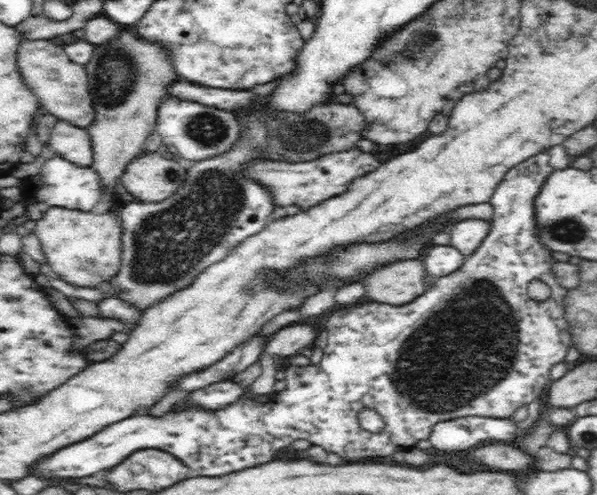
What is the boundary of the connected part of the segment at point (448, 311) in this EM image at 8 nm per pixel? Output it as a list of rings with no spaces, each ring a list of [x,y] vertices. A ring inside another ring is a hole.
[[[546,149],[537,152],[536,155],[525,159],[522,163],[516,164],[510,168],[504,179],[497,185],[489,202],[492,204],[494,214],[489,220],[488,235],[482,240],[482,243],[476,248],[472,255],[469,255],[461,263],[460,267],[448,275],[438,277],[433,287],[428,288],[423,295],[414,299],[411,303],[405,304],[404,307],[388,307],[382,303],[362,303],[362,305],[354,305],[354,307],[346,307],[340,309],[336,313],[332,313],[326,323],[327,345],[323,348],[323,357],[318,365],[308,366],[290,366],[285,372],[286,389],[276,393],[276,398],[268,405],[258,405],[255,398],[248,397],[246,401],[233,403],[231,406],[224,407],[224,411],[218,410],[214,415],[208,415],[204,411],[186,411],[184,415],[166,415],[165,417],[152,417],[150,415],[134,414],[123,421],[114,423],[102,431],[97,431],[94,435],[88,436],[86,439],[68,445],[64,449],[58,449],[56,453],[40,459],[34,465],[34,475],[38,477],[46,477],[46,479],[76,479],[76,477],[88,477],[94,473],[100,473],[104,470],[110,470],[124,461],[124,458],[132,455],[133,452],[143,450],[144,448],[159,448],[165,452],[171,452],[178,459],[184,459],[184,463],[188,463],[189,469],[194,477],[204,475],[204,477],[218,477],[218,475],[226,475],[234,473],[234,471],[242,471],[246,467],[254,467],[266,461],[272,461],[276,457],[276,453],[283,447],[288,447],[292,441],[296,439],[306,439],[312,445],[322,446],[328,453],[336,453],[342,461],[350,459],[370,459],[370,457],[382,457],[382,455],[392,455],[396,451],[402,451],[404,447],[412,447],[422,439],[428,439],[428,433],[432,431],[432,425],[436,425],[438,421],[450,421],[450,419],[458,419],[458,417],[474,417],[507,419],[518,407],[532,403],[538,395],[541,395],[546,389],[550,379],[550,368],[556,363],[565,362],[565,357],[568,353],[568,348],[574,343],[569,338],[568,330],[565,329],[566,322],[562,315],[562,304],[565,297],[568,295],[568,290],[561,287],[558,280],[554,278],[552,266],[556,260],[546,252],[545,246],[542,246],[537,241],[537,234],[534,233],[534,217],[533,217],[533,199],[537,192],[540,191],[545,179],[553,172],[550,166],[550,155]],[[538,280],[550,286],[552,294],[548,295],[548,299],[544,302],[536,302],[536,299],[528,297],[528,284],[531,281]],[[362,409],[373,409],[384,419],[386,429],[380,435],[370,435],[368,431],[358,427],[358,416]]]

